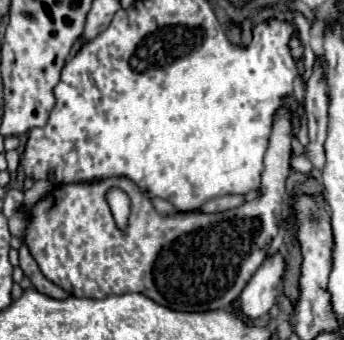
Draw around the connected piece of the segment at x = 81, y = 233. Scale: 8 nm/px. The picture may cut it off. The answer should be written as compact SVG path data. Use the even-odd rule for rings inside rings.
M282 104L272 122L272 134L264 154L264 172L260 194L252 202L244 202L240 208L226 210L220 214L198 214L186 212L178 216L160 216L152 202L138 190L128 178L106 178L92 184L66 184L56 186L46 198L42 198L34 210L26 228L26 244L30 254L38 262L42 274L64 288L76 298L104 298L104 294L126 294L138 292L150 300L178 312L206 312L222 310L240 296L252 274L260 268L266 258L266 250L272 236L278 234L282 222L282 200L286 192L286 176L290 170L290 148L292 142L292 110ZM112 188L120 188L130 198L130 218L126 232L120 232L114 224L112 210L106 202L106 194Z

